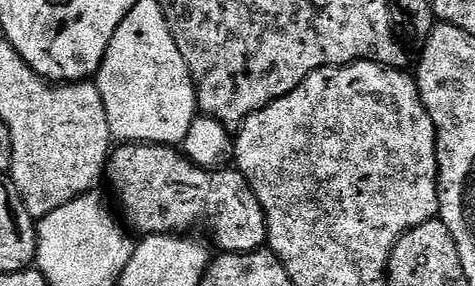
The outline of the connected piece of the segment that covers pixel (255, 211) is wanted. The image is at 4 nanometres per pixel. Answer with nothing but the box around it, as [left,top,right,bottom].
[105,144,267,254]

